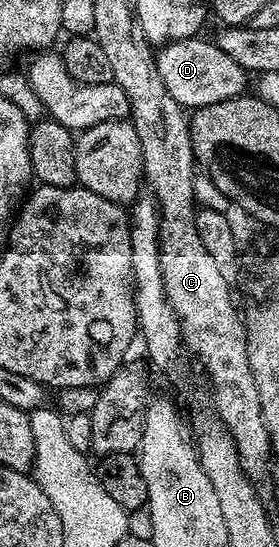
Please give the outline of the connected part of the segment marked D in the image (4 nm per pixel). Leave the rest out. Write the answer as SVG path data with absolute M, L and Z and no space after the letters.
M188 37L186 40L168 42L160 48L155 57L157 74L171 93L171 97L185 109L201 108L223 102L228 98L242 96L246 92L248 72L236 63L235 59L219 50L214 42L203 40L203 37Z

